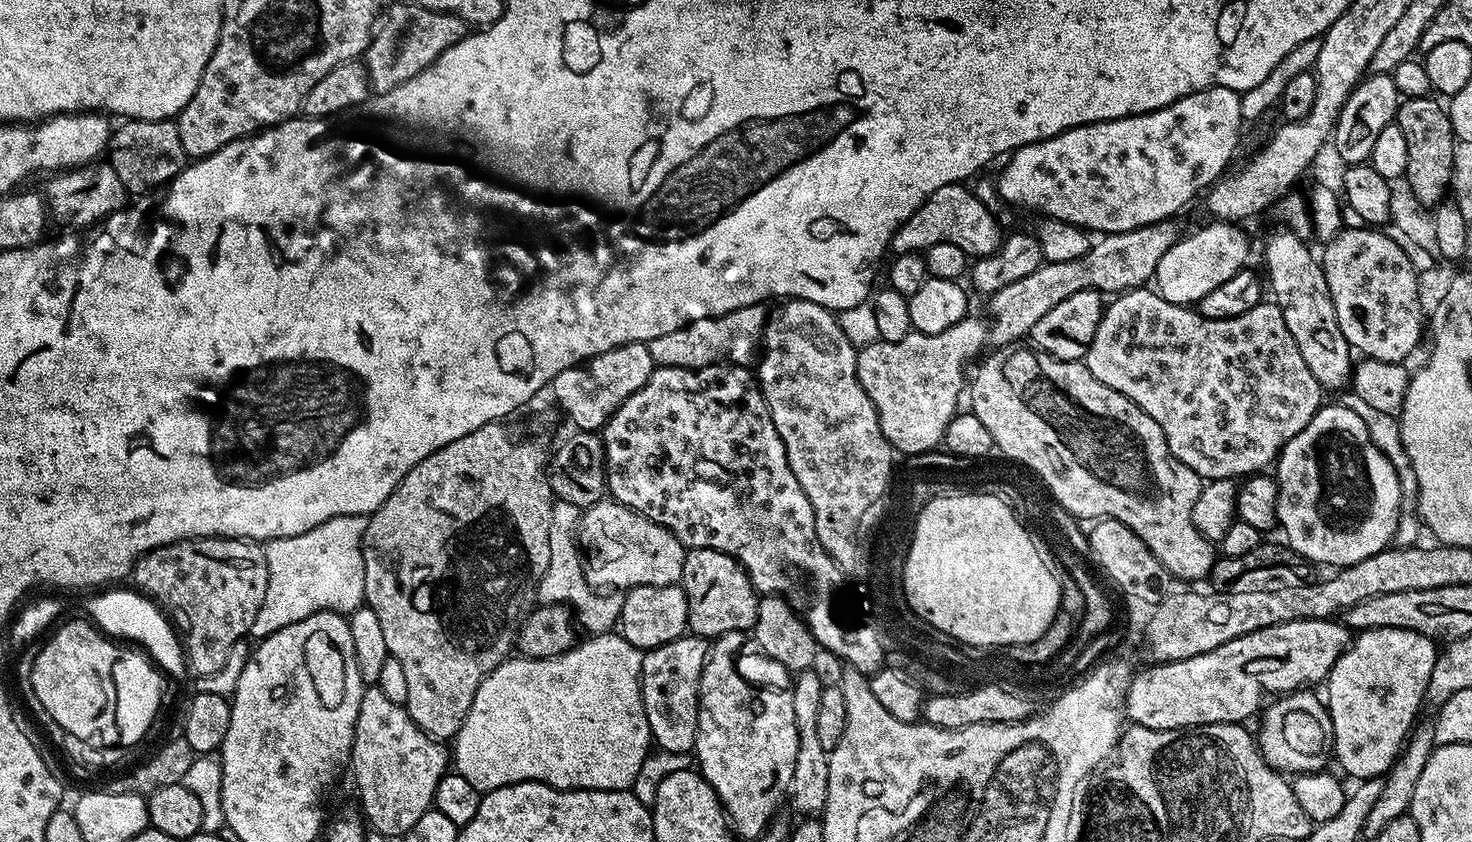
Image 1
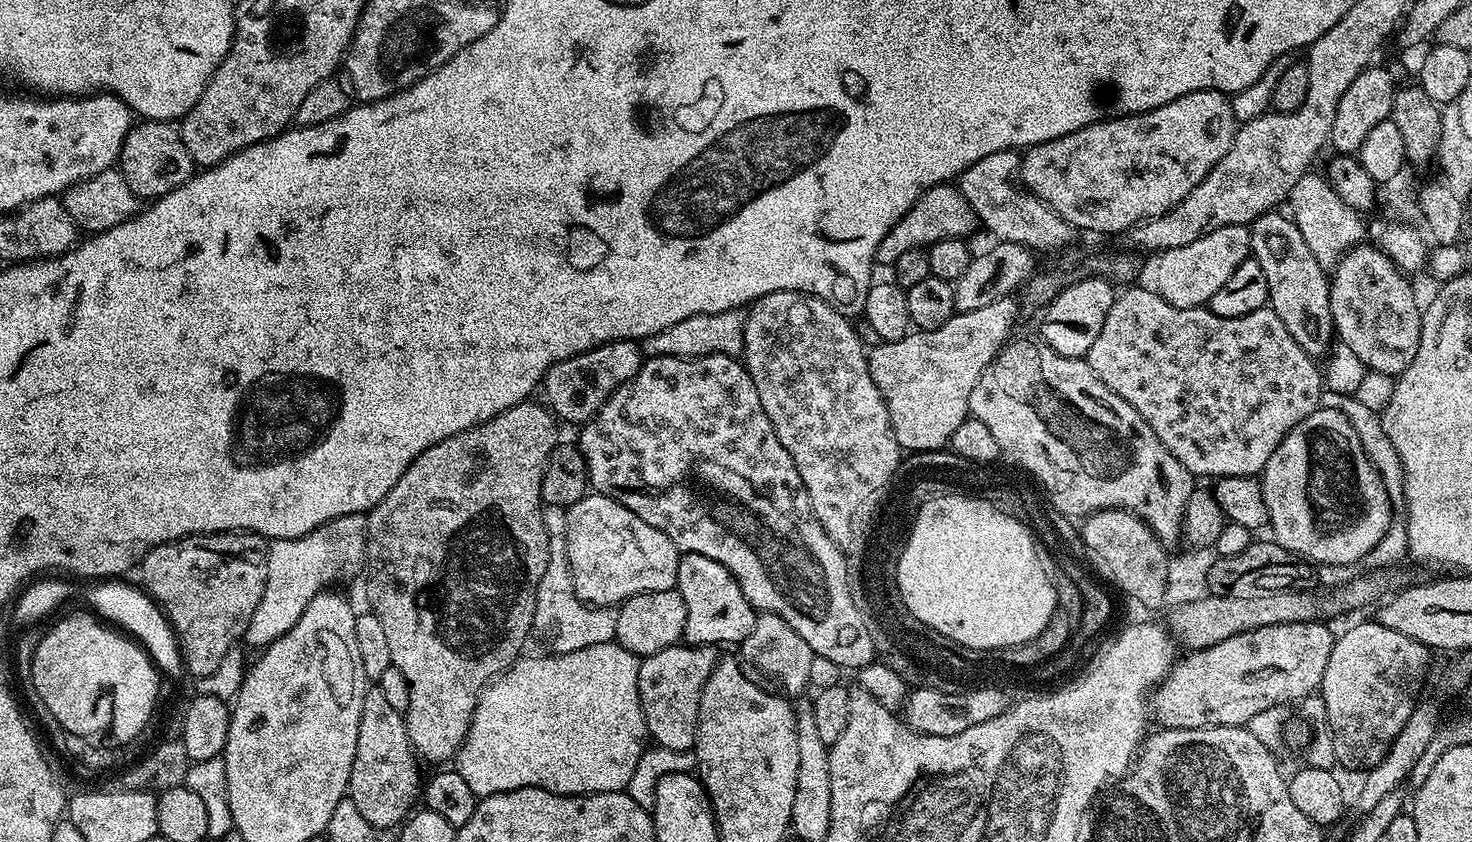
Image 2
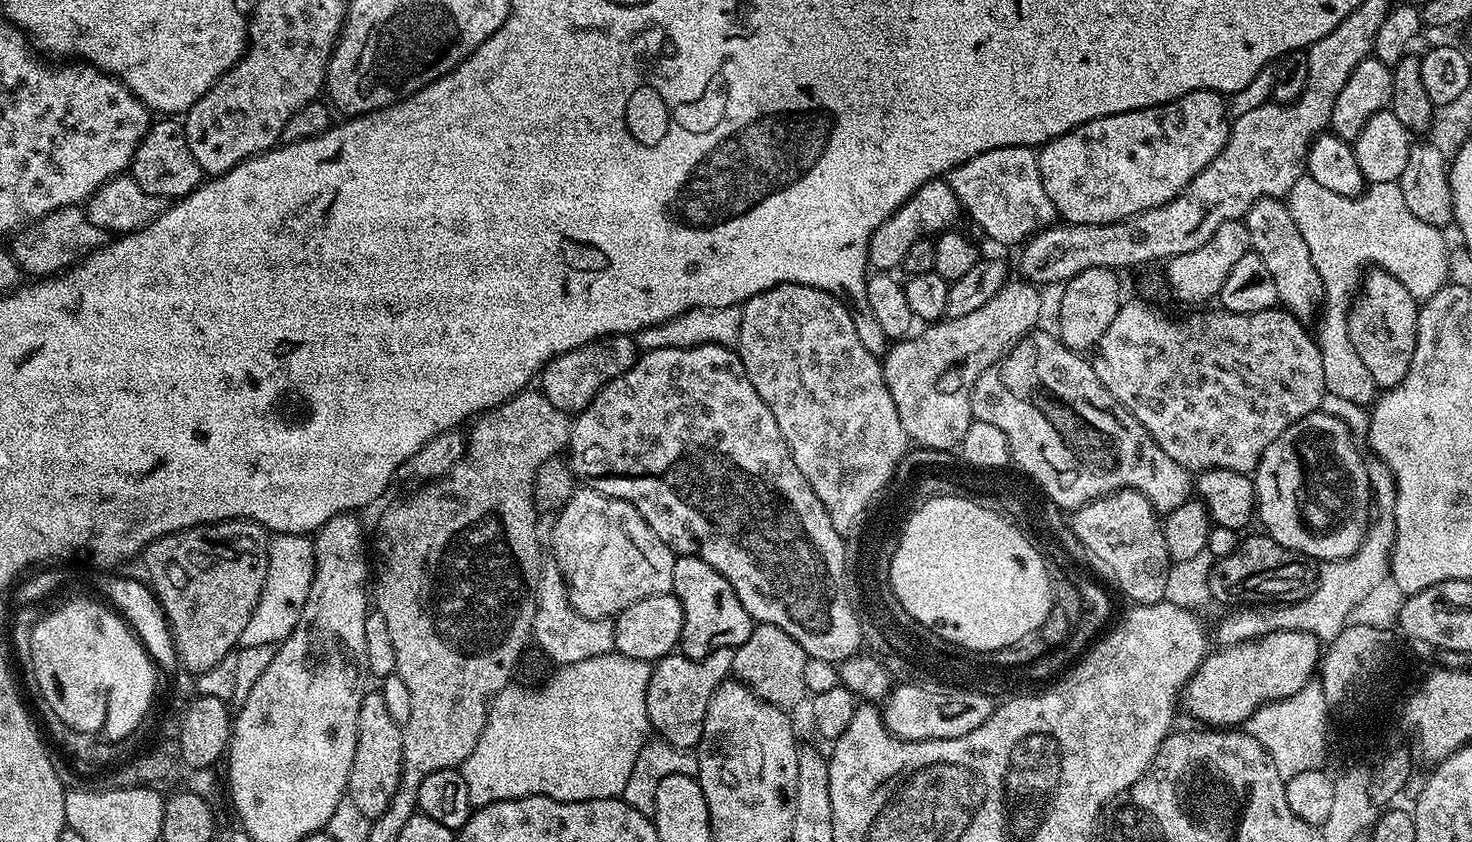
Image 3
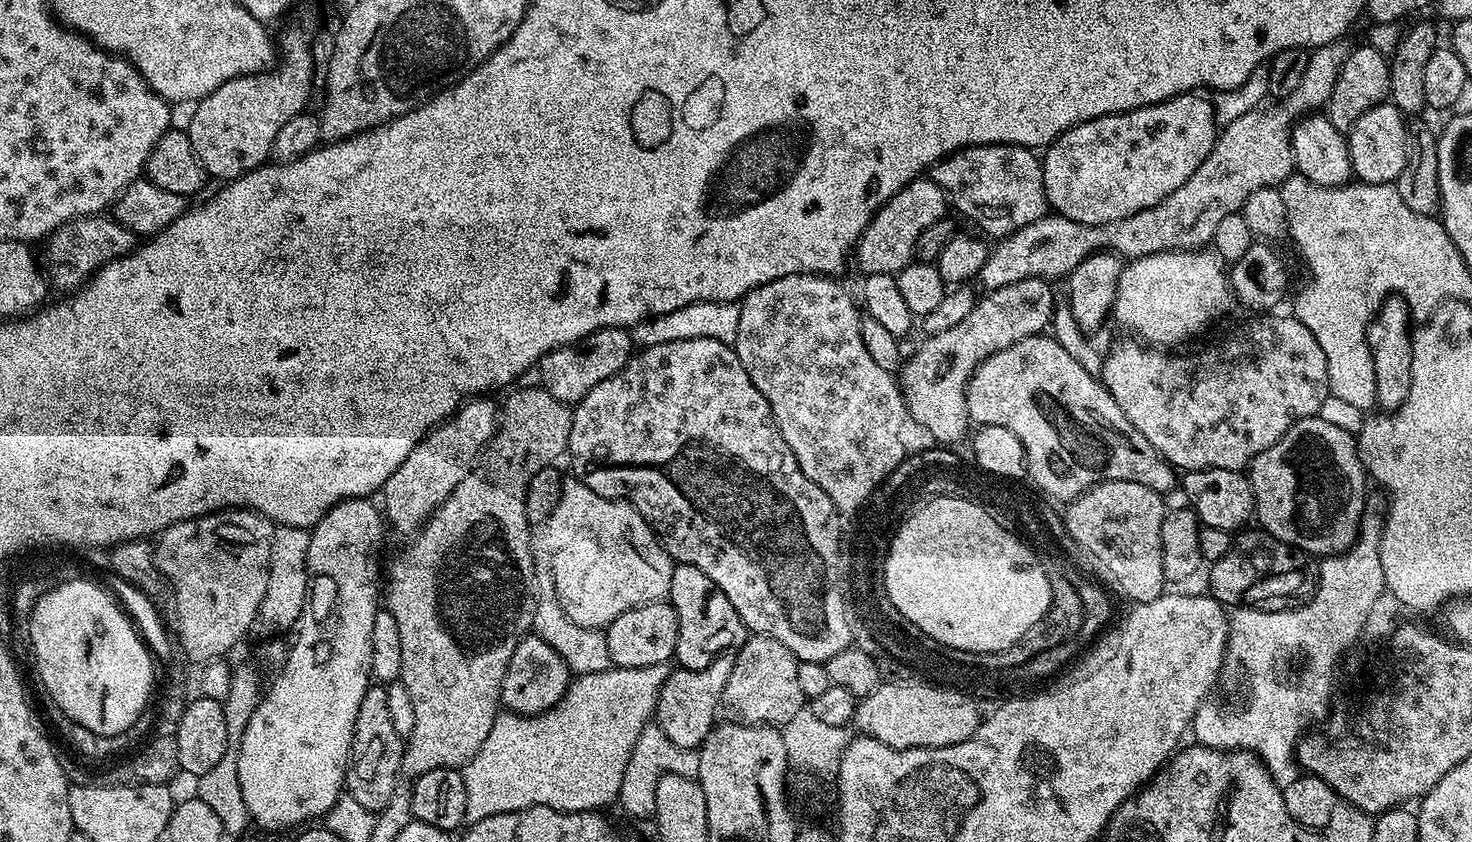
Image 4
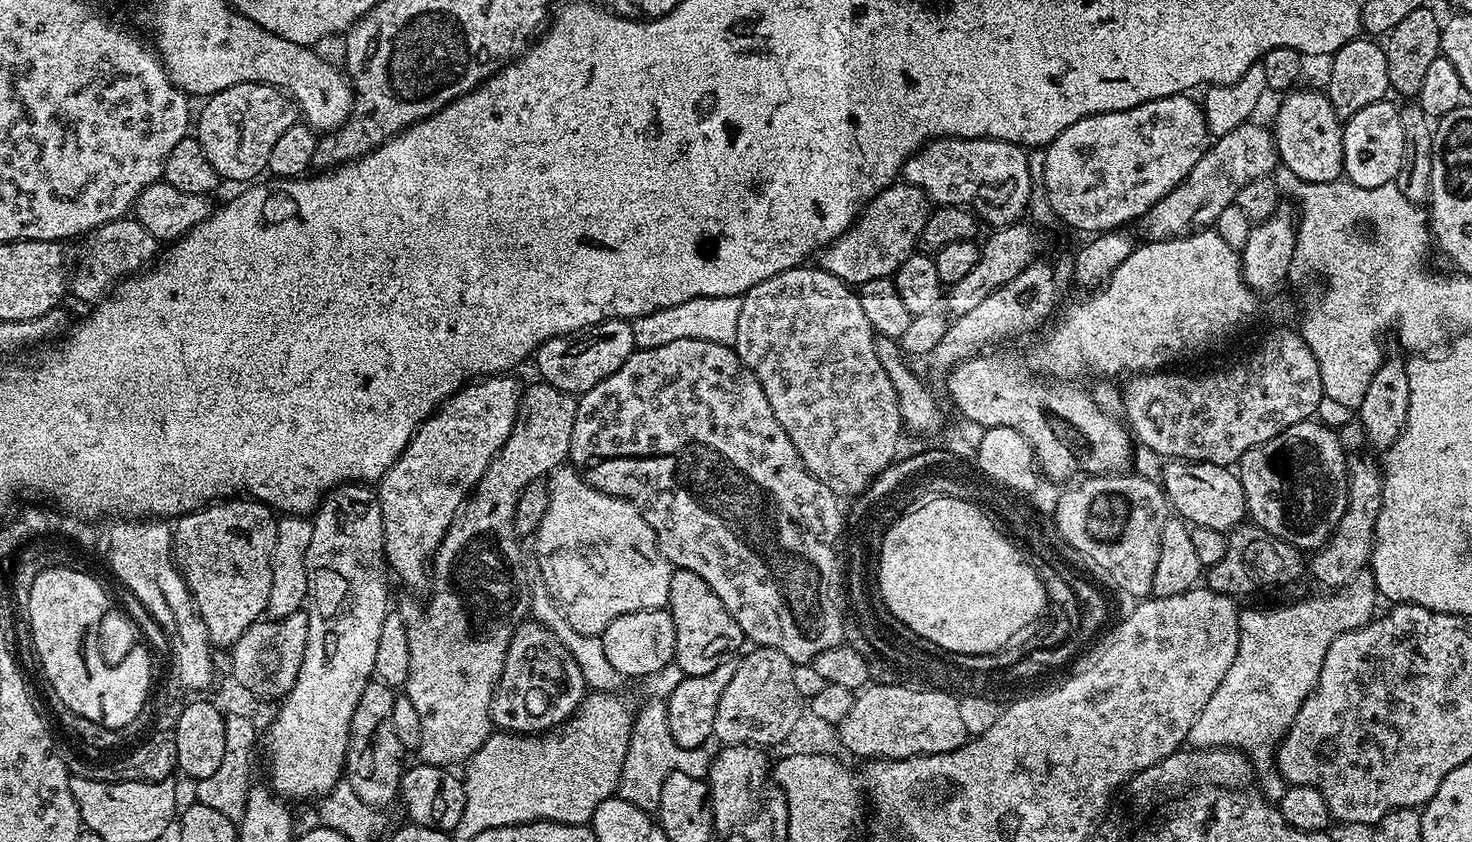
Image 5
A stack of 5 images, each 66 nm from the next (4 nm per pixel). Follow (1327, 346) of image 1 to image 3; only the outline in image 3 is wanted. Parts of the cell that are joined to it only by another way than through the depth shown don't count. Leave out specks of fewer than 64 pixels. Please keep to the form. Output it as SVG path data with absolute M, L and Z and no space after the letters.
M1275 196L1262 198L1250 206L1246 223L1252 239L1251 251L1266 262L1268 273L1274 278L1277 301L1297 320L1315 321L1324 303L1322 278L1318 278L1318 270L1314 270L1314 262L1310 262L1310 250L1298 226L1294 226L1294 218L1290 218L1287 203Z

